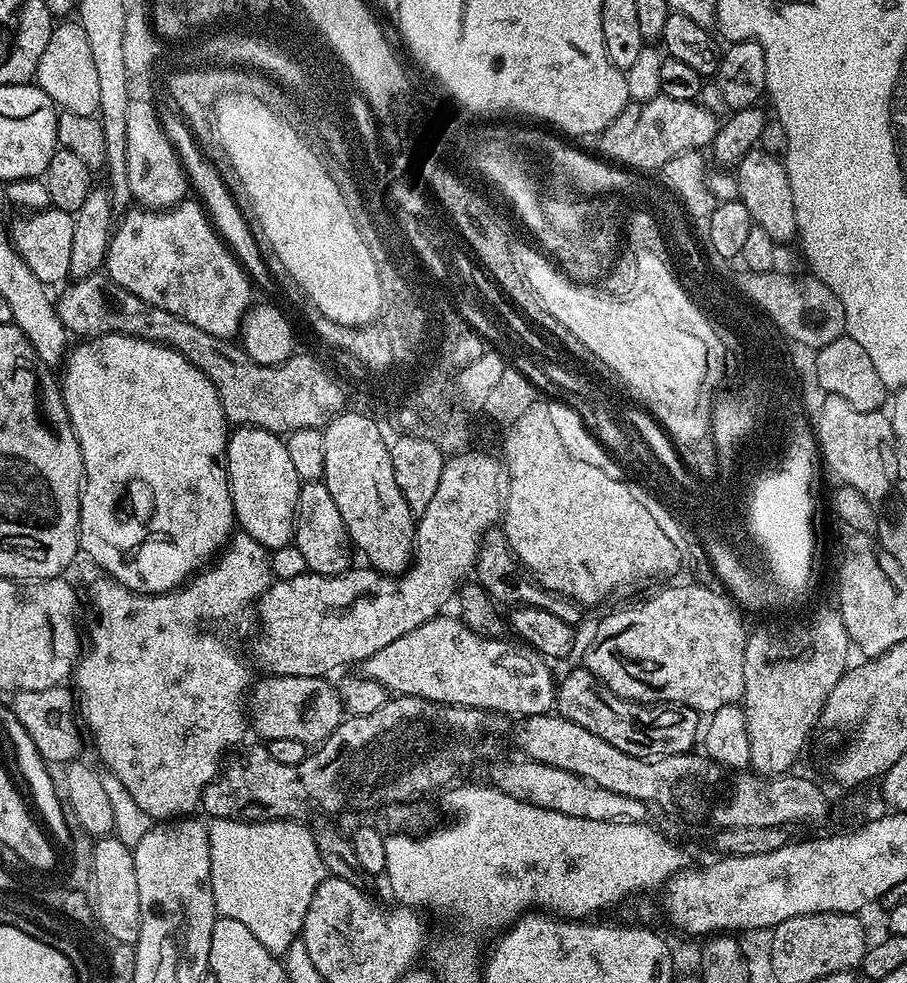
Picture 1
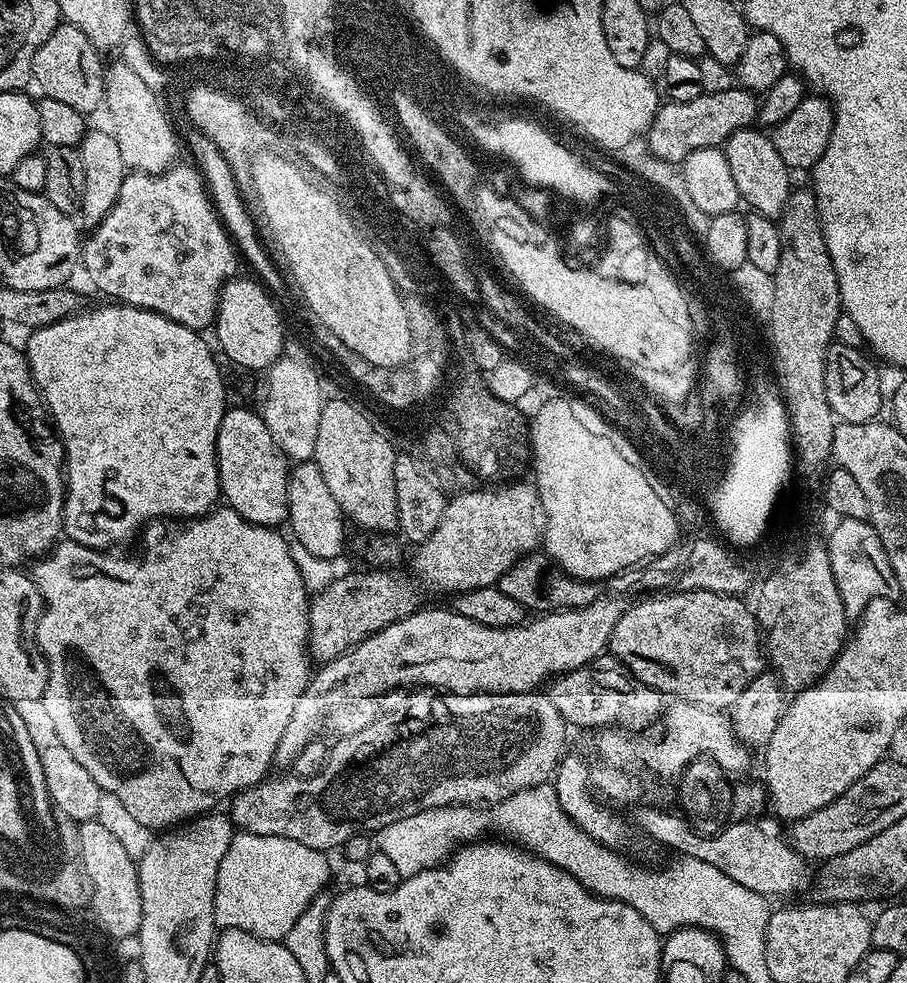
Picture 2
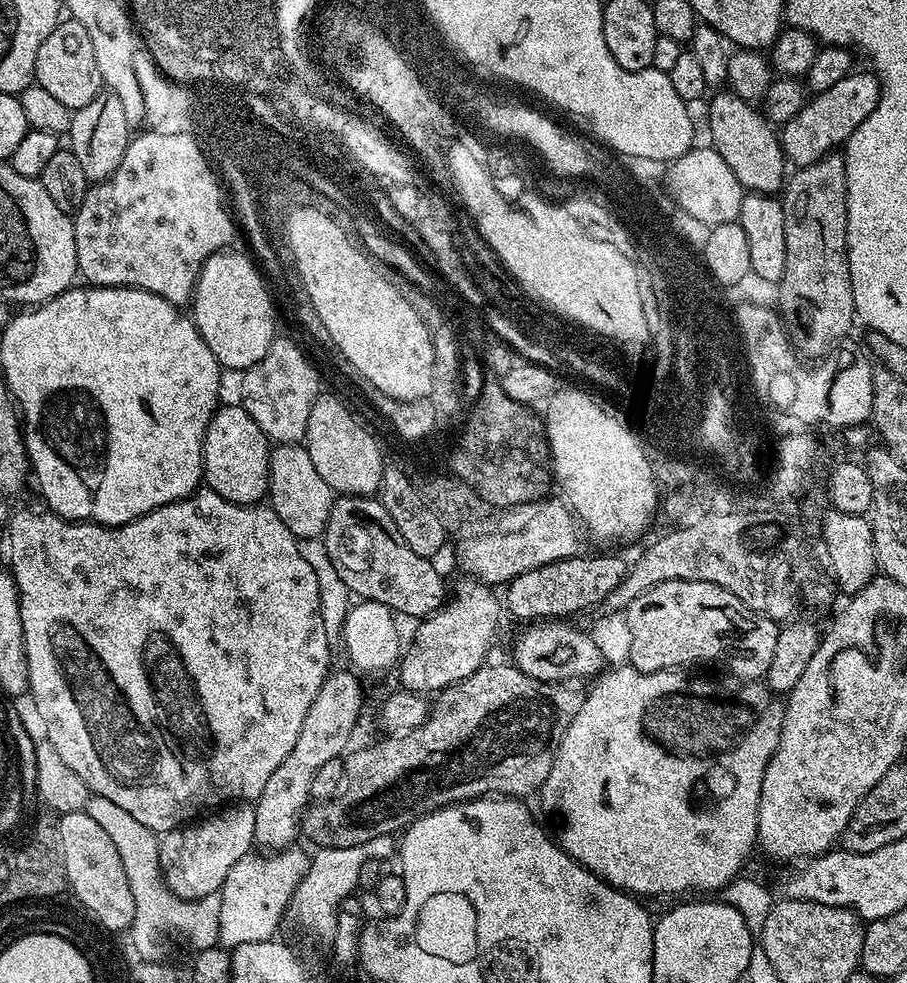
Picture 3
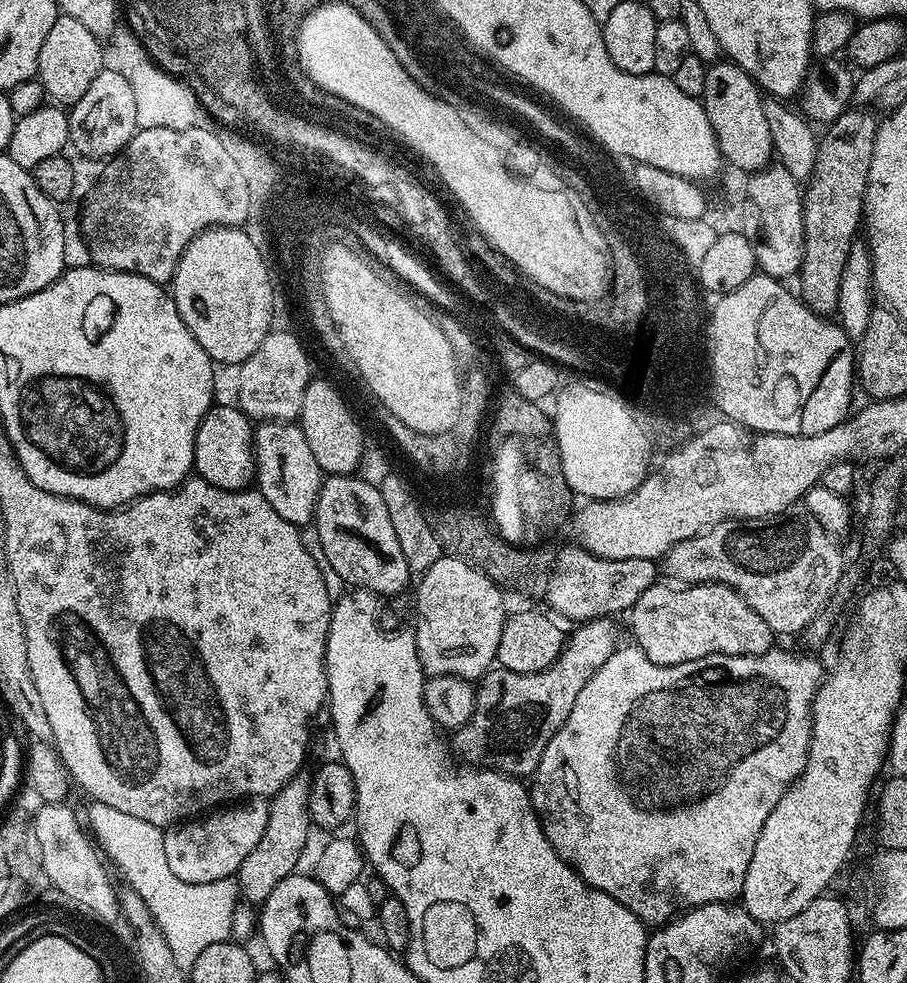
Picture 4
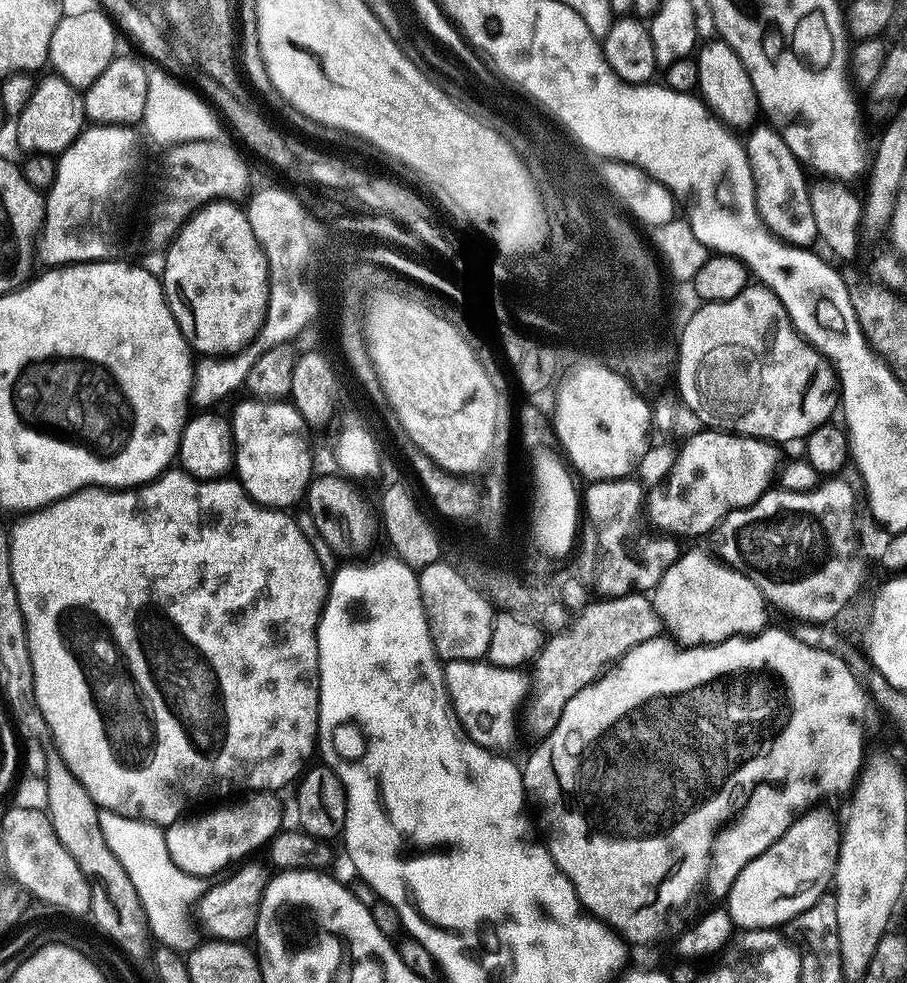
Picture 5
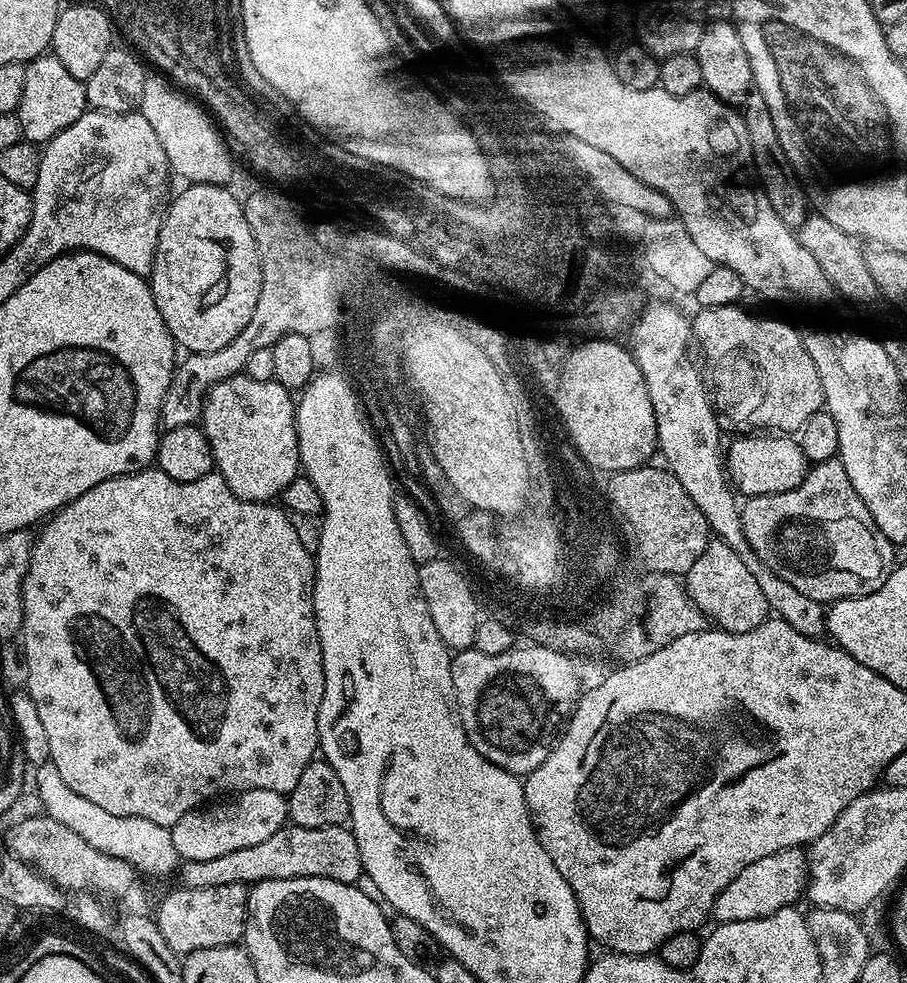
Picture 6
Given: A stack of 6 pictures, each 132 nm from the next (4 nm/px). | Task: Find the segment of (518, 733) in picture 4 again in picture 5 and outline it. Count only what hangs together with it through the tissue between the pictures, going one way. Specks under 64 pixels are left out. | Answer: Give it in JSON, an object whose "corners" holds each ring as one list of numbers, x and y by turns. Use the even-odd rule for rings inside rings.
{"corners":[[647,595,613,596,597,601,597,604,588,602,571,623,553,631,536,655,530,672,530,695,522,712,522,722,524,718,525,726,536,738,552,733,554,726,558,726,558,718,562,718,562,710,566,710,566,702,578,690,590,686,634,646,661,635,660,619]]}

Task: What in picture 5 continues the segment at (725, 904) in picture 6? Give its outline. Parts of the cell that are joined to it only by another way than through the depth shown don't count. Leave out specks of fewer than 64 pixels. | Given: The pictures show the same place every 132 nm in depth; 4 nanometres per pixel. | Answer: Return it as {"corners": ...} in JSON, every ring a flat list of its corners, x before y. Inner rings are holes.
{"corners":[[824,806,813,807,799,816,778,842,758,854,734,878,726,897,726,910,733,925,740,930,776,930,814,906,833,883,840,837,841,825]]}

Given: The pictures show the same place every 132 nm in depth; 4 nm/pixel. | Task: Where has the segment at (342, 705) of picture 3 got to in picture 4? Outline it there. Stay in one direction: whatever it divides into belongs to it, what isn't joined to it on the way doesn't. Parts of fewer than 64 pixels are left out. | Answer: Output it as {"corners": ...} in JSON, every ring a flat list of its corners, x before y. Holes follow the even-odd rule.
{"corners":[[297,774,282,790,278,790,276,795,271,797,268,805,268,821,266,822,266,834,258,842,254,850,242,862,238,873,240,882,241,897,249,905,263,905,266,898,282,882,282,878,293,875,300,864,300,855,304,852,304,847,308,844,308,831,313,831,314,825,308,813,308,785,309,777,304,774]]}

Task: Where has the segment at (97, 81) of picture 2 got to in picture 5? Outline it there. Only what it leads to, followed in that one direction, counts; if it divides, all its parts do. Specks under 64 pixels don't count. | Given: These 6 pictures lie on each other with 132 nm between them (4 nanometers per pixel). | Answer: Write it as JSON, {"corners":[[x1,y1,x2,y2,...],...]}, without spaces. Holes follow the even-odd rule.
{"corners":[[88,8,85,12,72,12,69,16,68,13,61,15,50,38,48,64,51,71,70,82,70,86,77,90,89,88,98,78,98,74,102,74,102,70,110,66,115,55,118,29,107,12,96,8]]}

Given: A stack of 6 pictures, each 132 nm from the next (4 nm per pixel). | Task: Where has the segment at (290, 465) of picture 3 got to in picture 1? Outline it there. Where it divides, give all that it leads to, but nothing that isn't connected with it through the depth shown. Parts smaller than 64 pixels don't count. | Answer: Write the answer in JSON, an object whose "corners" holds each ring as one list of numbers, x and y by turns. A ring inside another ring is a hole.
{"corners":[[323,479,309,480,300,485,294,544,302,552,307,571,323,576,342,576,353,567,353,542,348,537,346,522,342,522,342,513,334,503,330,490,326,490]]}

